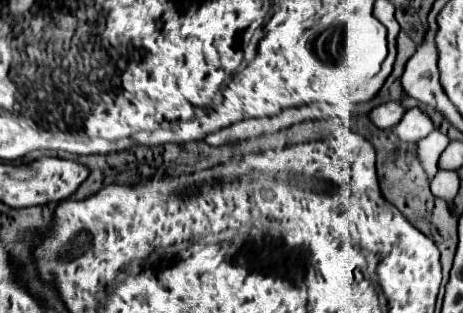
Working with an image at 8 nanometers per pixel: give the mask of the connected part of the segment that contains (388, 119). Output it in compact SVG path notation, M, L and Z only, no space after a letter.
M389 101L389 103L383 103L379 107L375 107L371 113L369 113L369 119L373 121L375 127L379 129L391 129L401 117L403 117L403 107L399 105L399 101Z

